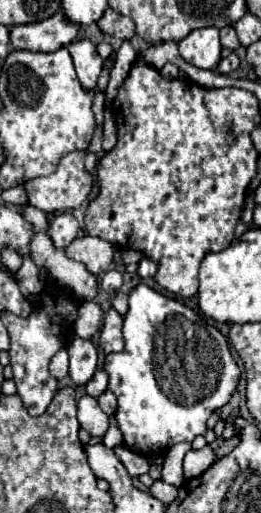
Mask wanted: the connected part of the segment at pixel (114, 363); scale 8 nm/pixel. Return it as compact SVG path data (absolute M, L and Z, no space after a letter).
M142 281L130 291L128 297L128 313L124 315L124 341L126 345L122 353L106 355L104 371L110 377L108 389L118 399L116 421L124 433L126 447L144 455L150 451L150 447L168 451L180 441L194 441L196 435L204 435L206 419L228 403L240 381L240 369L232 359L226 337L222 337L214 325L206 325L206 321L190 307L154 291Z

